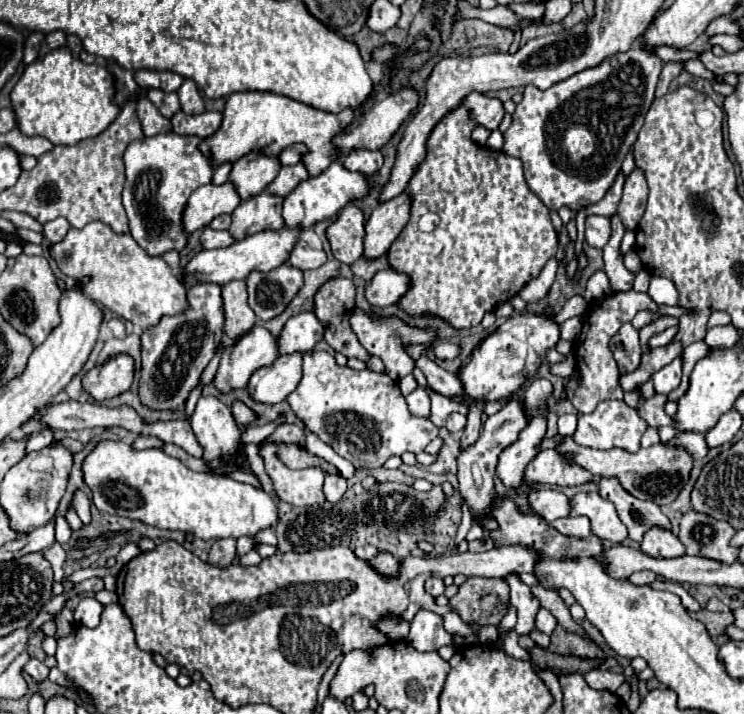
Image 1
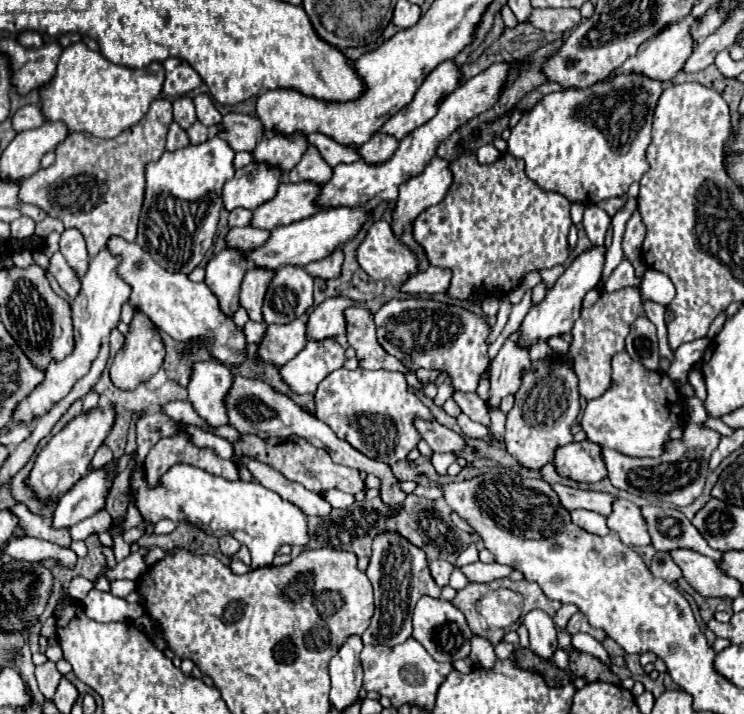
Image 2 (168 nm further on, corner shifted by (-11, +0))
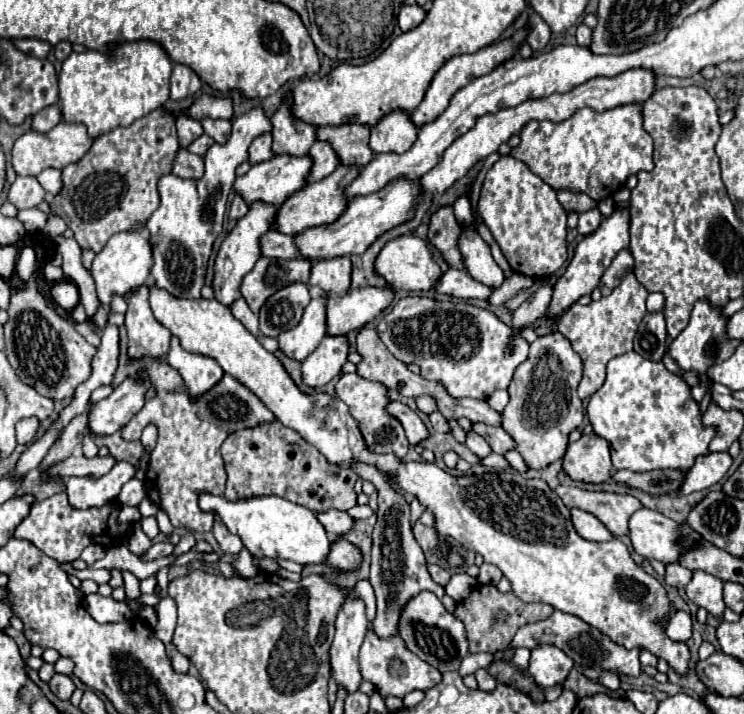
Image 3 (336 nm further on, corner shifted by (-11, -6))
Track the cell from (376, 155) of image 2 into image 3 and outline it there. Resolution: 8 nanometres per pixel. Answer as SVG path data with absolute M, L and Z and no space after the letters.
M396 109L386 113L374 127L370 135L370 147L378 153L404 153L412 147L418 135L418 125L410 121L410 113Z

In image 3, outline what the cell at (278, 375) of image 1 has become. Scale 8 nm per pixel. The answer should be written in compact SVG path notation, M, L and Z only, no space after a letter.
M328 335L302 363L304 383L310 387L322 387L334 379L348 361L348 349L350 343L346 335Z

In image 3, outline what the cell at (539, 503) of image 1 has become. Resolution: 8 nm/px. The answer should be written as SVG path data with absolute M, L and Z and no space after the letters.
M558 485L554 491L566 507L578 507L598 517L614 537L622 537L628 533L628 521L632 513L636 513L642 507L642 503L632 495L586 491L566 485Z

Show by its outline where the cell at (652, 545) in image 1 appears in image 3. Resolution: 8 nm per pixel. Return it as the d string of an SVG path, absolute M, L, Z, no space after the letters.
M694 571L692 581L686 585L686 595L692 603L696 603L698 607L704 607L710 615L722 621L722 615L726 609L722 599L722 587L724 587L724 581L720 581L718 577L712 577L704 571Z

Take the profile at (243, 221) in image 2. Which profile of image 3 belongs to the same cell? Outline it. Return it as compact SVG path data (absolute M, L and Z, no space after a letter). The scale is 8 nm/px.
M236 195L234 201L232 201L232 205L230 205L230 217L232 217L232 219L240 219L240 217L244 217L246 213L248 213L246 201L244 201L240 195Z

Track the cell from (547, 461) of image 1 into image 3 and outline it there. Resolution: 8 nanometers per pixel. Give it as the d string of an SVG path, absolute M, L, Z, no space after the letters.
M590 433L582 435L576 443L570 443L564 455L564 471L574 481L584 483L608 481L612 473L608 441L596 437L596 433Z

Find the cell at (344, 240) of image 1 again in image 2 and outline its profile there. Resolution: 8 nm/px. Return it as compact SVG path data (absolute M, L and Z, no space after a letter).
M374 221L370 225L364 241L356 249L356 259L372 279L388 279L396 285L418 271L414 253L394 237L386 221Z

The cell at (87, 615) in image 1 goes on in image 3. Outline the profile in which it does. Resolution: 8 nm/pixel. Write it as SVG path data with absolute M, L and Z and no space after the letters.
M92 593L86 597L86 611L98 621L98 623L116 623L124 619L132 619L134 613L126 603L118 603L112 597L102 597L98 593Z

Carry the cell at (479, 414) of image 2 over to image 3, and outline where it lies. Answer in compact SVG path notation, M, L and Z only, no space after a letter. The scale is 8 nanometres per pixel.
M474 423L472 429L488 441L488 445L492 447L494 453L506 453L510 449L516 449L516 441L512 441L512 437L508 433L504 433L502 427L490 427L484 423Z

